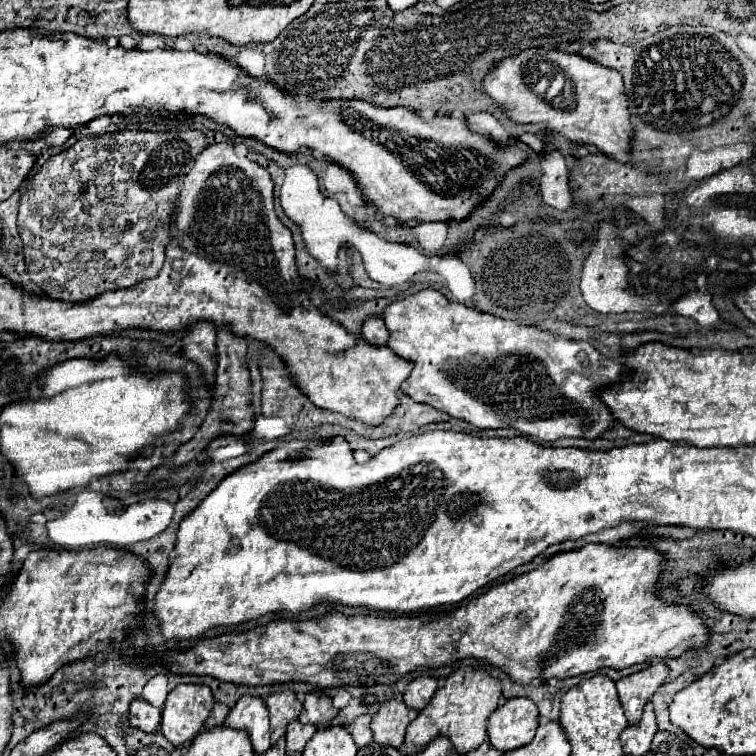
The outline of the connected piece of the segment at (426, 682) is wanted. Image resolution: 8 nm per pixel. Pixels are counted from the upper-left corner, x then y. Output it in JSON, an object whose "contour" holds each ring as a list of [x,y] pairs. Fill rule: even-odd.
{"contour":[[[416,677],[404,691],[404,703],[410,707],[410,709],[424,709],[426,703],[432,699],[432,695],[436,693],[436,679],[432,677]]]}

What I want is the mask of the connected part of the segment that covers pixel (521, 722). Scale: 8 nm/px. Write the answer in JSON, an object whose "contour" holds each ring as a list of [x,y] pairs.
{"contour":[[[526,697],[506,699],[504,705],[490,715],[486,725],[490,743],[502,753],[528,745],[534,739],[536,727],[538,707]]]}

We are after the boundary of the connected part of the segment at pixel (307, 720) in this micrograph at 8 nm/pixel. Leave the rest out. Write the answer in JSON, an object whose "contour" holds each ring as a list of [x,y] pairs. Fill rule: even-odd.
{"contour":[[[310,693],[304,699],[304,709],[302,709],[298,721],[304,723],[304,725],[324,727],[336,715],[338,715],[338,709],[332,705],[332,699],[328,695],[314,695],[314,693]]]}

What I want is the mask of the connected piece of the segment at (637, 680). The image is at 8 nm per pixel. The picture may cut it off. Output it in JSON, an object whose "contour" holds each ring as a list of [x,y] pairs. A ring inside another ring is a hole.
{"contour":[[[656,663],[644,671],[638,671],[634,675],[628,675],[616,681],[616,689],[620,695],[620,703],[624,707],[628,725],[638,725],[644,705],[652,699],[654,691],[658,691],[658,687],[666,683],[666,677],[668,677],[668,667],[664,663]]]}

